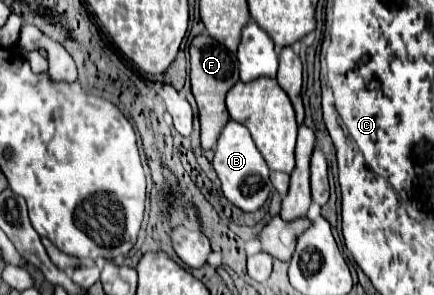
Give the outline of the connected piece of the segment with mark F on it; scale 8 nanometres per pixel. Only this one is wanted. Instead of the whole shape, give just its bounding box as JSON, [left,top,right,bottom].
[190,33,238,149]

